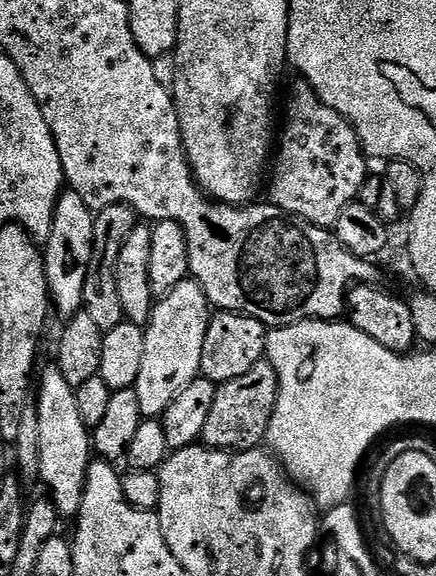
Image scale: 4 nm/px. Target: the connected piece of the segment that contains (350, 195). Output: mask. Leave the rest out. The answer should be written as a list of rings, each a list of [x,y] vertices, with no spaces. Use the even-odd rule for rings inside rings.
[[[304,82],[297,85],[289,92],[289,101],[285,104],[285,125],[280,125],[279,139],[275,144],[275,155],[271,160],[273,177],[269,180],[268,199],[276,208],[281,208],[291,216],[297,216],[308,224],[320,228],[332,229],[339,218],[339,210],[343,206],[354,203],[360,197],[361,187],[367,175],[365,169],[367,157],[361,148],[361,139],[353,129],[349,120],[339,114],[331,106],[327,106],[315,94],[315,90]]]

